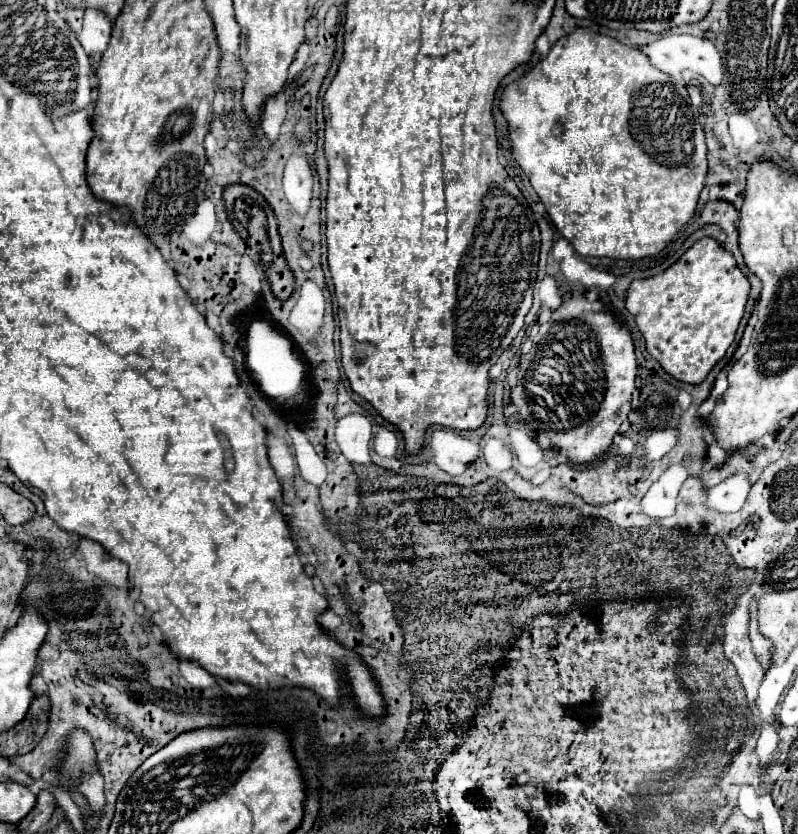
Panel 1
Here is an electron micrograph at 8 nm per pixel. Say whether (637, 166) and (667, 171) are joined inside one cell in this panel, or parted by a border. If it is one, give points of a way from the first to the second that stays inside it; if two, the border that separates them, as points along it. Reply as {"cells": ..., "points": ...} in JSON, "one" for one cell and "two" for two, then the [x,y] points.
{"cells":"one","points":[[652,167]]}

